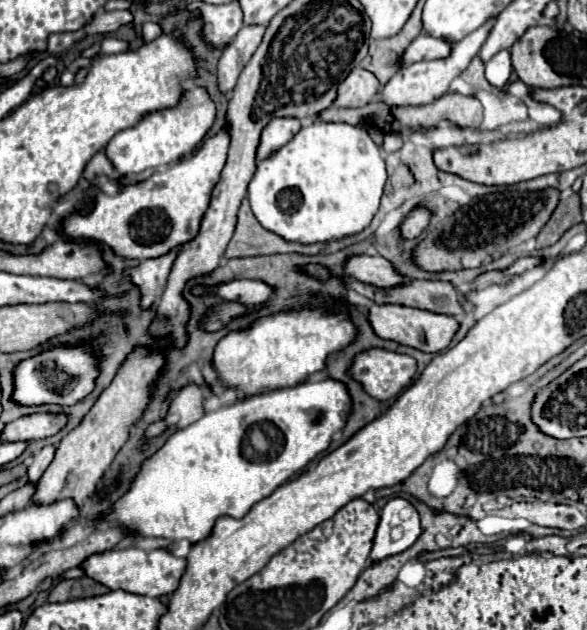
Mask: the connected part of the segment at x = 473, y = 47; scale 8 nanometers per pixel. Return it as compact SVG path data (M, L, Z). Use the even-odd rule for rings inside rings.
M492 21L484 23L480 29L476 29L474 33L466 35L462 41L454 43L452 47L452 55L448 59L436 59L436 61L418 61L414 65L408 65L404 69L400 69L384 87L382 87L382 101L386 105L394 105L394 107L406 107L406 105L426 105L436 101L438 97L442 97L448 91L450 81L460 75L468 63L472 61L472 57L480 51L488 31L492 29Z

